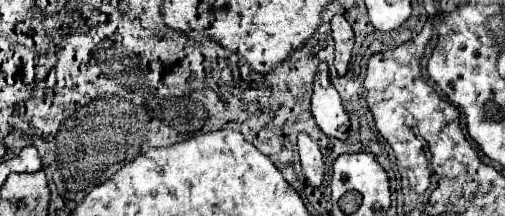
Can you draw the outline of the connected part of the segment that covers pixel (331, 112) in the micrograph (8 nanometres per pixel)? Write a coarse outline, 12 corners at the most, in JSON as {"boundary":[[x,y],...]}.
{"boundary":[[326,63],[318,65],[310,111],[324,135],[342,141],[350,121]]}

